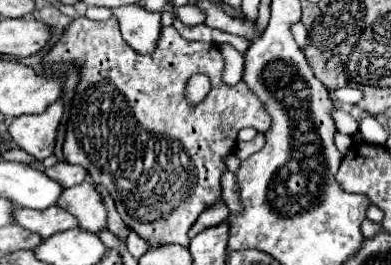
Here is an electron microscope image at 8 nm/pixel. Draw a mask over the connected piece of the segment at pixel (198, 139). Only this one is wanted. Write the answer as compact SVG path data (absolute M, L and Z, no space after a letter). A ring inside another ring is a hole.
M77 17L65 29L57 45L41 57L41 63L43 67L53 63L73 63L79 69L81 77L71 99L63 157L67 163L85 167L95 183L111 193L125 225L141 239L147 239L147 243L179 243L189 247L189 229L203 209L221 197L219 177L227 171L223 157L233 151L239 129L252 127L265 133L269 127L269 115L265 113L263 103L243 81L235 87L227 87L221 81L223 57L219 49L213 43L185 41L175 27L161 27L155 51L151 55L139 55L121 37L115 17L107 21ZM195 73L205 73L211 79L211 95L197 107L191 107L183 97L183 89L187 79Z

